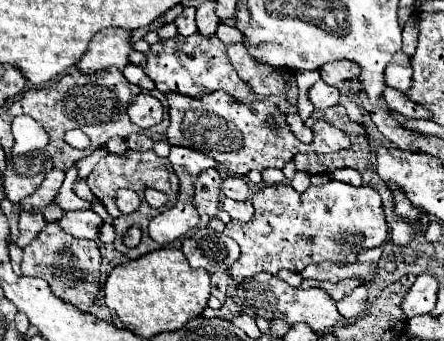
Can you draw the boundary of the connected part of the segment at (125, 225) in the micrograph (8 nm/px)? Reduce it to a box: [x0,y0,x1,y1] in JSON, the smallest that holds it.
[85,149,179,259]

